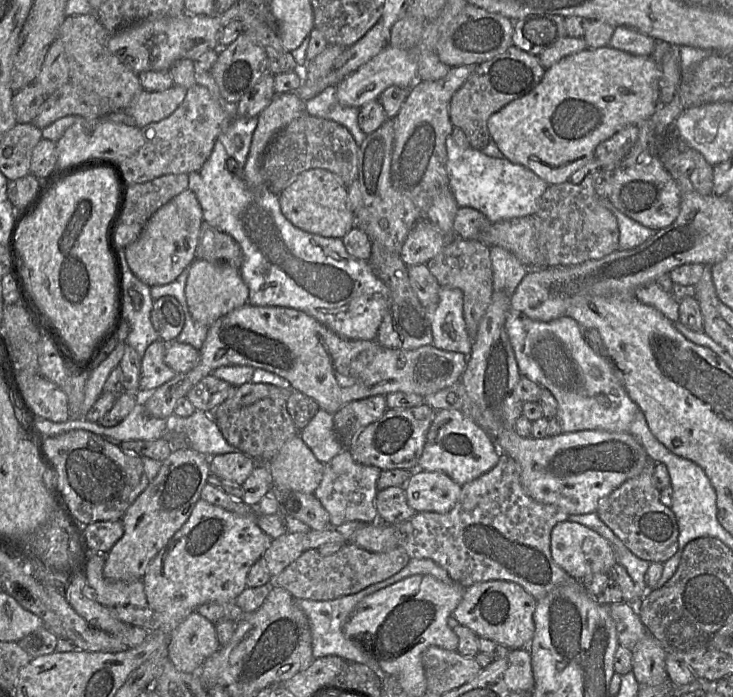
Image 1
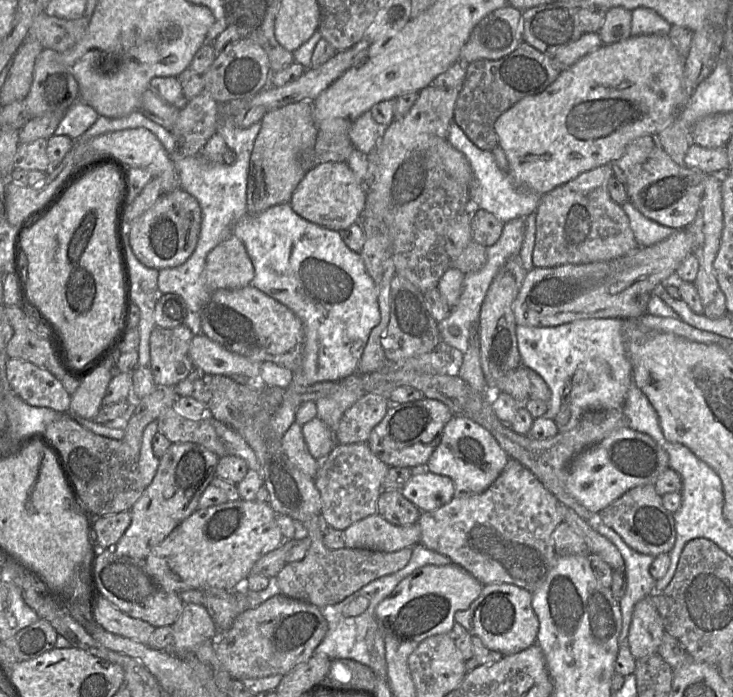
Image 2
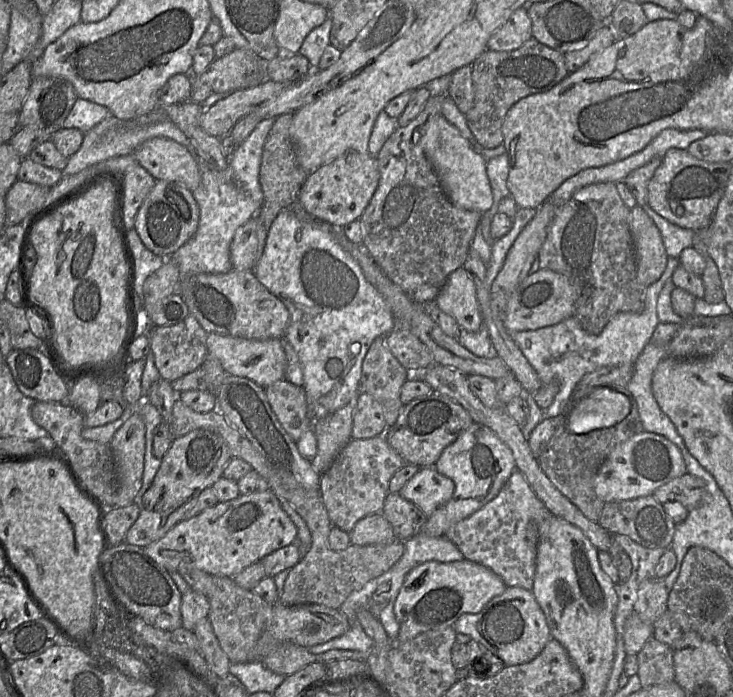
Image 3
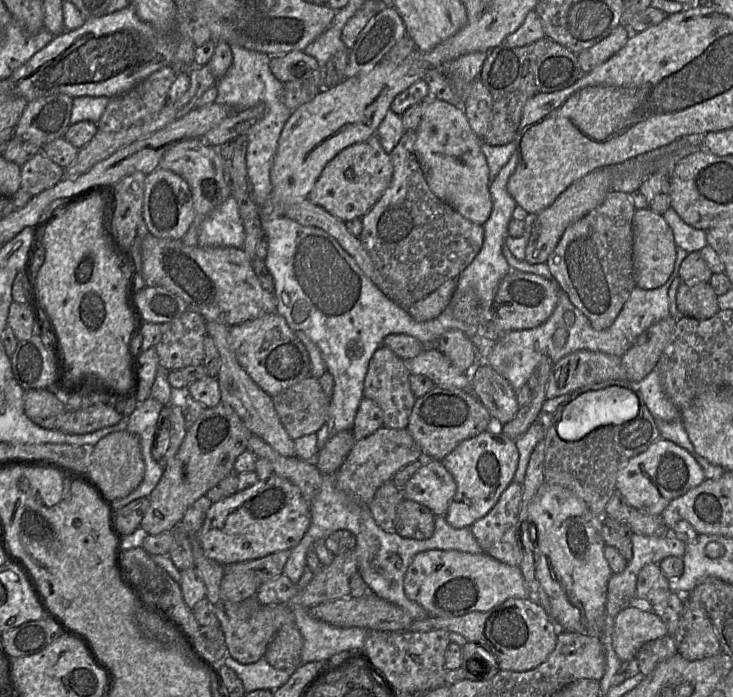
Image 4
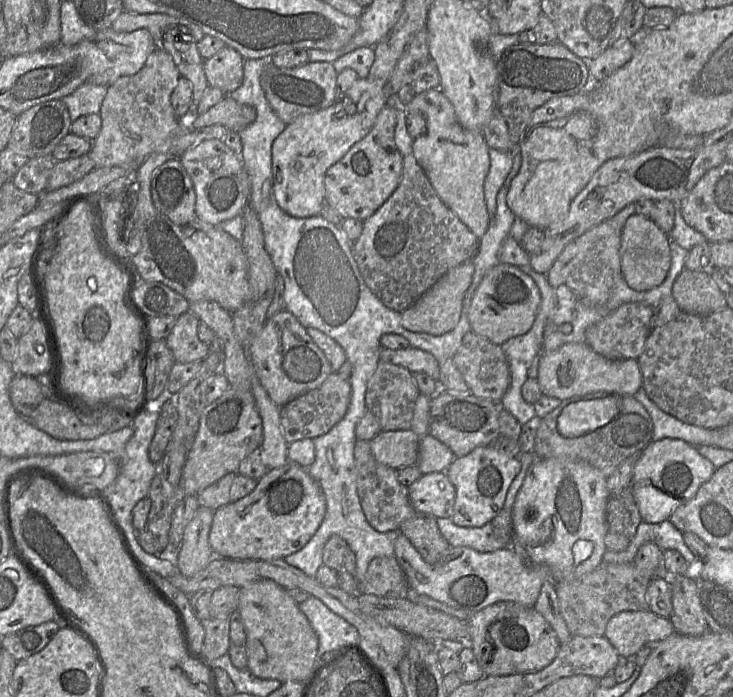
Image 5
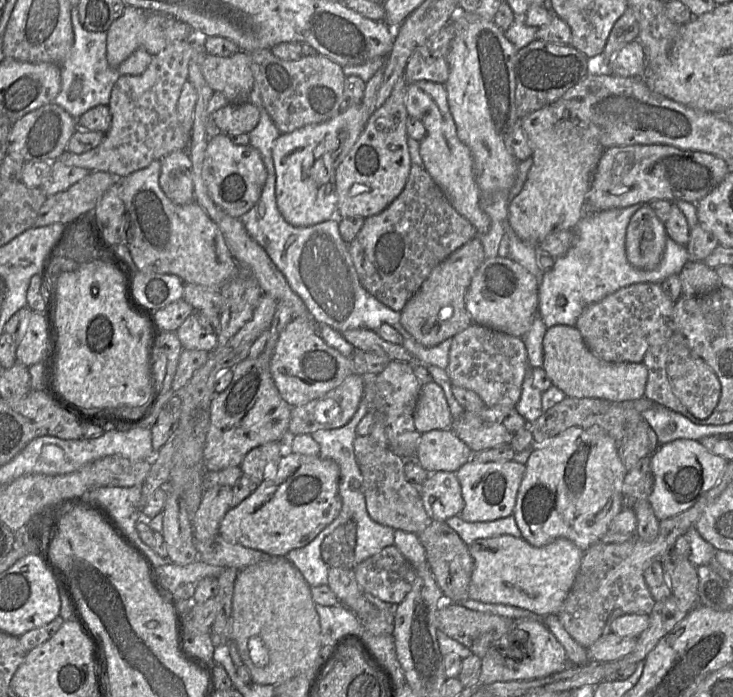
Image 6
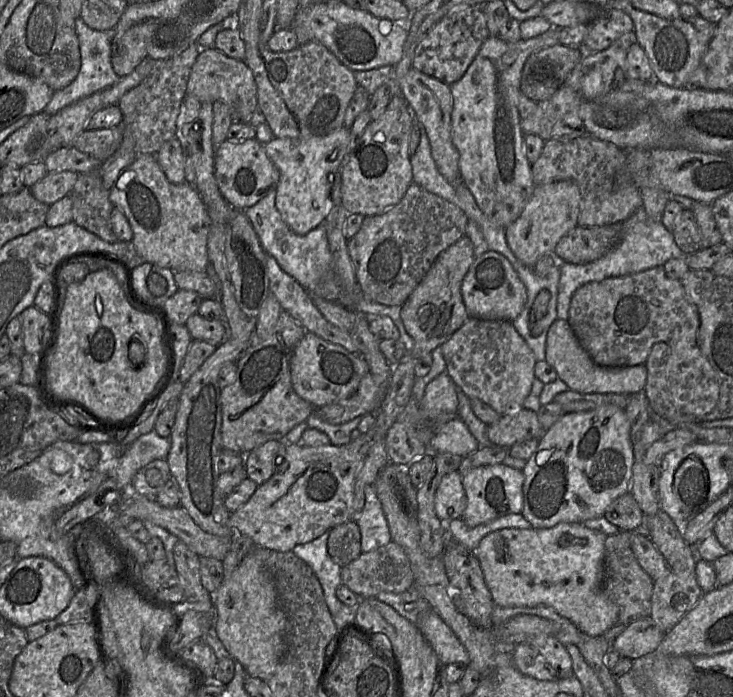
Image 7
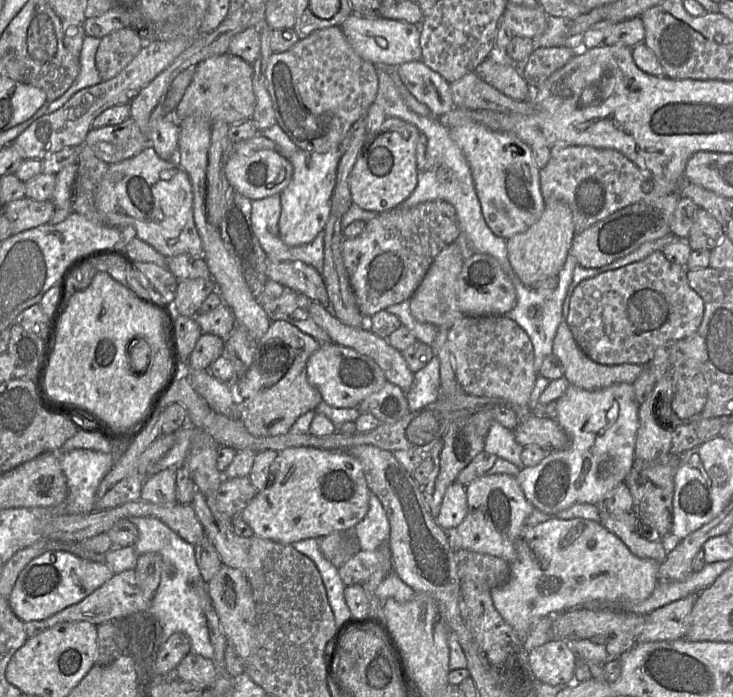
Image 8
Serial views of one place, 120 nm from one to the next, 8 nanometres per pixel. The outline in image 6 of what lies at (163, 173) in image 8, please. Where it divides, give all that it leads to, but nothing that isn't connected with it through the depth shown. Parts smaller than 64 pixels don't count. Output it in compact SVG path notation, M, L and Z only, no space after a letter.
M154 160L149 166L127 177L119 179L119 197L130 215L130 229L127 231L128 249L136 266L135 271L178 276L184 284L217 287L230 280L237 273L237 262L233 258L225 239L205 210L195 201L178 205L172 202L159 184L161 161Z

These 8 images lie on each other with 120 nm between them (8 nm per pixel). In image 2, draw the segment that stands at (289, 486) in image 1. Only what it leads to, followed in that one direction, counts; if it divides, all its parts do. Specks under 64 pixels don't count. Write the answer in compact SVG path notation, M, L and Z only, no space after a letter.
M296 422L292 423L281 438L281 447L298 470L315 479L320 461L309 453L303 437L302 426Z

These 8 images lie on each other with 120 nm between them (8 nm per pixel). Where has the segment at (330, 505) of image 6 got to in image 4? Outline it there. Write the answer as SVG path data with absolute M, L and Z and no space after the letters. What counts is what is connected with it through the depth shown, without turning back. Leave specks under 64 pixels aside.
M274 473L251 488L212 503L200 531L200 544L206 556L222 566L259 559L269 554L291 550L307 532L311 522L311 503L303 497L297 486Z

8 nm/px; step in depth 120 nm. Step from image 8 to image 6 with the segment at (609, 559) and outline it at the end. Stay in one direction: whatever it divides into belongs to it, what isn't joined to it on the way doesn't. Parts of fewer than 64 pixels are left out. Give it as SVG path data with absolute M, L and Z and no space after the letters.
M501 535L478 539L468 548L474 563L468 589L469 599L510 605L539 616L559 613L574 584L584 555L582 550L566 538L535 547L522 537Z

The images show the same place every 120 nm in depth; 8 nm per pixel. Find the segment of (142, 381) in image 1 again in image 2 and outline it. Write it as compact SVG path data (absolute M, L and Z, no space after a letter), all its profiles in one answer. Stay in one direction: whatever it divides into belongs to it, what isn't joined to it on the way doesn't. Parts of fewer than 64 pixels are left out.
M184 324L175 328L155 327L150 335L150 364L158 387L175 387L193 370L189 356L194 335Z

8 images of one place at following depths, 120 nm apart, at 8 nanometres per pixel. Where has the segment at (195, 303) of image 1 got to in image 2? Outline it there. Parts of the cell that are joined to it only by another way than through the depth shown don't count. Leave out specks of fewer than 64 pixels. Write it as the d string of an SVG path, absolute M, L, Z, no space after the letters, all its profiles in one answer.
M231 234L209 252L204 272L212 292L244 288L254 278L254 267L244 244Z

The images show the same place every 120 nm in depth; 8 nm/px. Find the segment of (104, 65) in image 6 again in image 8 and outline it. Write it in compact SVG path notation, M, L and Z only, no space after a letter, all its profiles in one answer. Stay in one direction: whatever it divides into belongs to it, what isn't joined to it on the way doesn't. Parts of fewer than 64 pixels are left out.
M85 35L79 58L79 74L70 88L61 97L49 103L46 114L50 111L52 114L60 109L78 91L102 82L95 63L95 56L100 42L100 38Z

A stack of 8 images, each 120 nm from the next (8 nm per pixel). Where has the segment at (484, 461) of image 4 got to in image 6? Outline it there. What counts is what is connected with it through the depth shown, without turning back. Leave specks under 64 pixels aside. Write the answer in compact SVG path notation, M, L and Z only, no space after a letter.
M469 460L455 472L464 501L458 516L465 522L487 522L512 515L524 473L525 465L512 460L485 463Z

